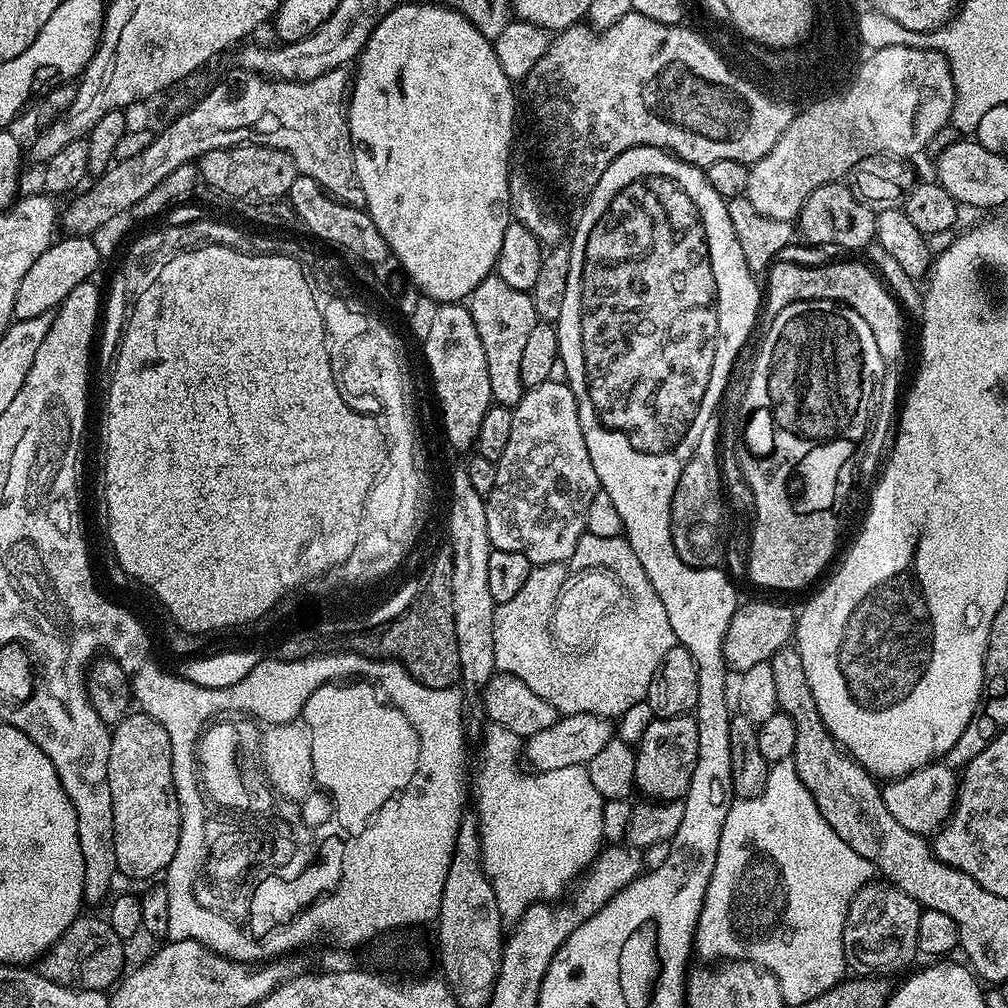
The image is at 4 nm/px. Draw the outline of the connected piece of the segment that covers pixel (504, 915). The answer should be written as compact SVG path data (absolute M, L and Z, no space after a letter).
M508 734L503 738L505 740L490 741L484 748L484 773L476 780L474 812L480 822L480 859L484 862L484 873L492 884L501 921L516 922L531 904L552 902L563 897L573 881L591 868L605 843L605 799L598 794L598 790L594 790L594 782L590 782L590 774L583 764L562 766L562 770L549 772L520 772L512 757L512 751L518 748L517 737Z

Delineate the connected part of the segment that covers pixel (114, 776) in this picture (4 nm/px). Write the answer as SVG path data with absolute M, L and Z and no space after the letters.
M136 710L125 718L121 724L115 725L111 729L112 741L110 742L110 758L108 759L108 785L110 786L110 798L114 802L114 854L116 855L116 867L119 875L129 876L132 880L151 881L159 874L167 873L170 862L174 858L174 850L178 850L178 838L180 837L180 803L176 797L176 784L172 773L170 738L166 730L154 718L144 715L143 712Z

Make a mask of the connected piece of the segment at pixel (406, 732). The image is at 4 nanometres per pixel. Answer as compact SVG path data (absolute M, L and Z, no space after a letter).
M332 683L324 684L307 699L300 716L308 726L314 761L313 781L330 797L334 812L336 808L334 819L337 824L356 828L366 822L372 809L411 776L415 764L415 737L411 728L392 709L380 708L380 704L376 704L376 696L372 696L368 688L336 688Z

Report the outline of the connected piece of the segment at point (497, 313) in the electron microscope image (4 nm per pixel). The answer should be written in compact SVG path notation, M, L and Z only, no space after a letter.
M498 275L487 276L474 289L466 301L474 326L478 326L478 338L482 338L482 350L486 350L486 370L490 374L490 390L495 403L515 408L526 391L522 382L522 353L530 330L538 323L531 295L514 290L502 282Z

